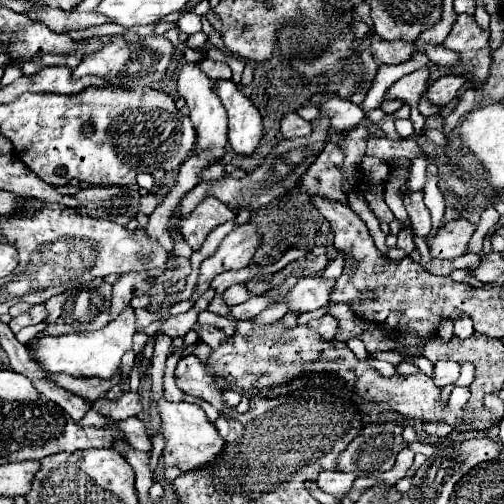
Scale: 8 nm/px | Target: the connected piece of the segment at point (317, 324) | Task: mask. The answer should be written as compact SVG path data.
M323 315L319 319L311 319L307 325L313 327L323 339L333 339L335 331L337 331L337 321L331 315Z

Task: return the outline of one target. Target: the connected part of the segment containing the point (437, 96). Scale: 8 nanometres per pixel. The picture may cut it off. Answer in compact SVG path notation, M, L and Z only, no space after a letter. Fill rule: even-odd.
M439 77L437 81L431 81L427 85L427 99L437 105L437 107L443 107L447 105L453 97L457 97L459 89L467 83L467 79L463 77Z

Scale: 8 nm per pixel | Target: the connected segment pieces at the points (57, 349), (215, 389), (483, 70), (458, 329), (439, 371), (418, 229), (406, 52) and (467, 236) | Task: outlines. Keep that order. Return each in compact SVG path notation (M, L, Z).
M127 307L117 319L97 331L81 331L69 335L45 335L37 341L37 363L51 373L67 373L71 377L101 377L111 379L123 369L123 355L131 351L133 341L133 308Z
M187 355L177 363L175 381L177 387L187 395L199 397L217 407L221 417L233 415L233 409L229 409L223 399L223 389L219 387L219 381L213 379L213 375L209 375L205 363L197 355Z
M459 15L443 45L459 55L465 71L477 73L479 79L487 79L491 65L489 33L483 31L473 17Z
M463 317L461 321L455 321L455 335L459 339L465 339L465 335L471 335L475 329L473 329L473 321L469 317Z
M437 363L433 367L435 373L435 385L437 387L445 387L449 383L455 383L459 377L459 363Z
M423 191L413 193L413 195L405 195L403 197L409 219L411 219L411 227L413 227L413 235L417 237L427 237L431 231L431 215L429 209L423 203Z
M377 39L371 45L371 55L379 65L397 65L403 63L407 59L411 59L411 55L415 53L415 45L413 43L405 43L405 41L393 41L393 43L385 43L381 39Z
M461 217L455 221L449 221L447 225L439 227L437 235L433 237L429 249L433 257L439 259L455 259L467 253L469 241L475 233L475 223Z

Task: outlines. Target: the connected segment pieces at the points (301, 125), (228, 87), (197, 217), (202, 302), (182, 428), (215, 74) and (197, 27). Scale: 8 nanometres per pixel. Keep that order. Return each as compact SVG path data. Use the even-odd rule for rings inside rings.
M289 113L283 117L281 121L281 133L287 139L295 139L295 137L307 137L313 131L311 123L305 121L303 117L299 117L297 113Z
M233 81L215 83L215 93L221 97L229 113L227 139L239 155L251 155L263 139L263 119L257 107L239 91Z
M205 197L187 217L175 217L173 229L185 237L185 243L197 251L205 237L221 223L233 219L235 213L217 197Z
M207 289L207 291L195 301L195 305L193 305L187 313L179 313L179 315L175 315L175 317L169 317L169 319L163 323L161 331L167 333L169 337L185 337L185 333L195 325L197 315L207 309L207 305L209 305L209 301L211 301L213 297L215 297L215 289Z
M159 399L157 411L159 411L159 419L161 419L159 431L165 439L165 449L163 449L161 459L167 467L177 465L181 471L197 469L197 467L211 463L211 459L215 459L221 453L223 439L217 435L217 429L213 427L213 423L207 421L201 407L197 407L193 403L185 403L185 401L169 403L167 399Z
M203 59L199 63L201 71L205 71L213 81L219 81L219 79L231 79L231 67L227 63L221 63L221 61L211 61L211 59Z
M189 13L189 15L179 17L175 23L177 23L177 29L179 29L181 33L187 33L187 35L193 35L193 33L201 31L201 19L199 19L199 15L195 15L195 13Z

